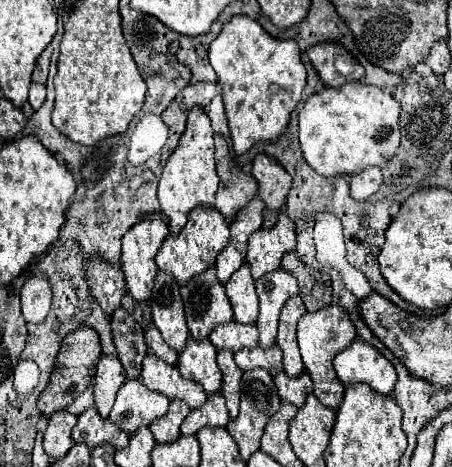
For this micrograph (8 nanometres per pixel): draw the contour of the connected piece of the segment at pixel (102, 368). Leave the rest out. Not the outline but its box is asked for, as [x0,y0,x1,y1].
[93,355,127,419]

